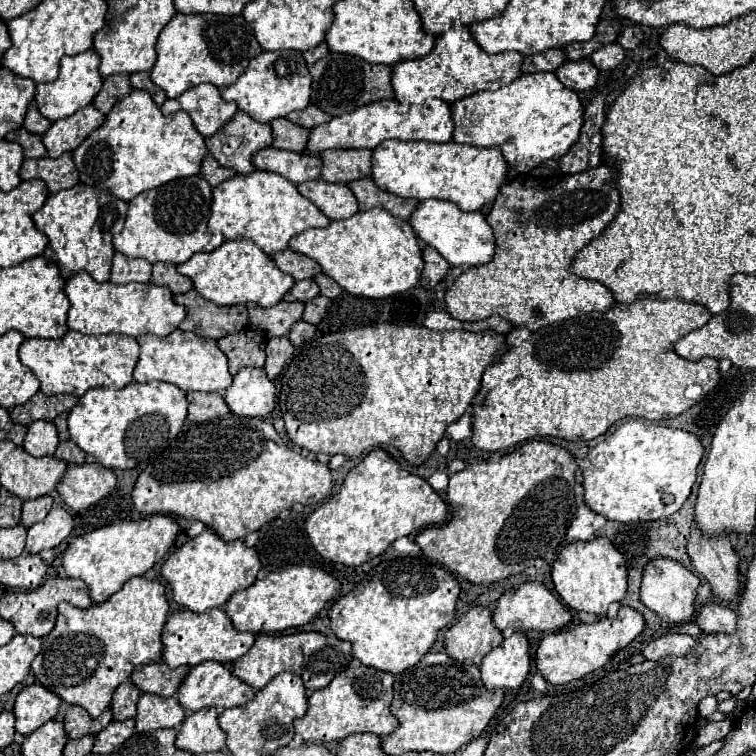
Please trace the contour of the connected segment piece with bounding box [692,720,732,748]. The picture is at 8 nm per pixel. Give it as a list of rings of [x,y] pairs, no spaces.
[[[720,720],[720,722],[710,722],[704,728],[698,728],[696,738],[694,738],[692,744],[696,748],[702,748],[702,746],[708,746],[716,740],[722,740],[730,732],[730,724],[732,724],[730,720]]]

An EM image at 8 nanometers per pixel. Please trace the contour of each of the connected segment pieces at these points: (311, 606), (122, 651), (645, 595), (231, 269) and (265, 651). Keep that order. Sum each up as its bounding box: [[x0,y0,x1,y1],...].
[[224,566,340,634],[32,576,168,718],[640,558,700,624],[176,240,294,308],[230,632,352,692]]

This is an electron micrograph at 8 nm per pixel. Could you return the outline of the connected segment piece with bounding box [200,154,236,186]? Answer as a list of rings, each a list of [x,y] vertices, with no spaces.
[[[210,154],[204,156],[204,160],[202,160],[202,168],[200,168],[200,176],[202,176],[206,182],[210,182],[210,186],[218,186],[220,182],[232,178],[234,174],[236,174],[236,172],[232,172],[230,168],[220,166]]]

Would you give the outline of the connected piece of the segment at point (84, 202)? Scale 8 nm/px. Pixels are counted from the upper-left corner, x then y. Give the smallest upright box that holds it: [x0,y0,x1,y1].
[34,184,126,282]

